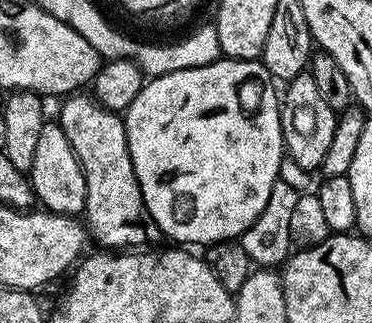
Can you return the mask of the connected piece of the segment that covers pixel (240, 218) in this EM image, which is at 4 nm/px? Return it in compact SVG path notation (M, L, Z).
M219 57L207 66L185 68L184 70L168 69L167 74L160 78L144 81L141 92L137 92L137 100L129 104L125 111L123 123L129 144L129 156L133 160L133 172L137 172L137 184L141 188L141 196L145 200L145 208L149 216L159 225L160 231L172 238L175 244L191 244L187 242L230 242L244 234L259 216L268 203L276 181L279 180L279 169L285 161L285 143L283 141L283 125L281 124L281 94L277 87L276 79L264 68L262 61L241 60L240 58Z

